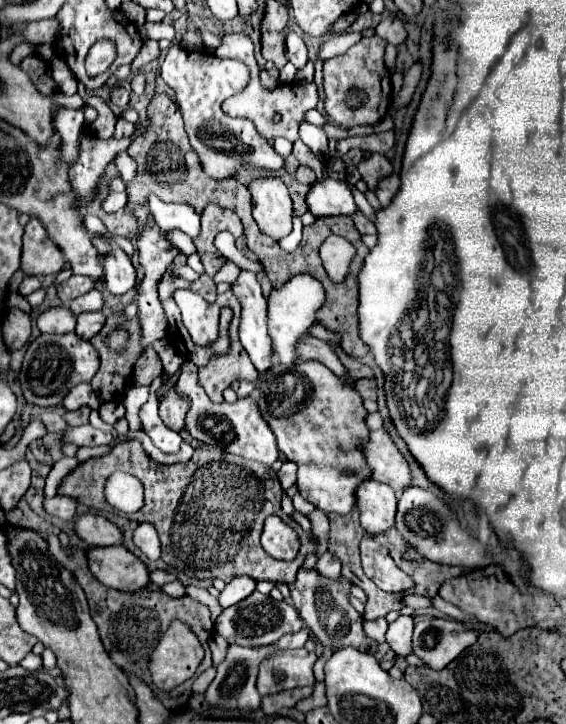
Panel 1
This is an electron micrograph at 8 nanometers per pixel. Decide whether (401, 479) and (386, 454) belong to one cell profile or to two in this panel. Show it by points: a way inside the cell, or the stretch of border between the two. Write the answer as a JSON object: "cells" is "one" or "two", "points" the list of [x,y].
{"cells":"one","points":[[394,465]]}

